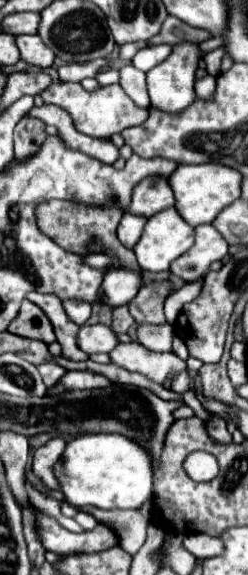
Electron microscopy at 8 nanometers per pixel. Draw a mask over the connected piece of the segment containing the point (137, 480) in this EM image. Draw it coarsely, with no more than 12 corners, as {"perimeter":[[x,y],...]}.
{"perimeter":[[110,433],[68,441],[54,475],[76,507],[138,509],[146,451]]}

